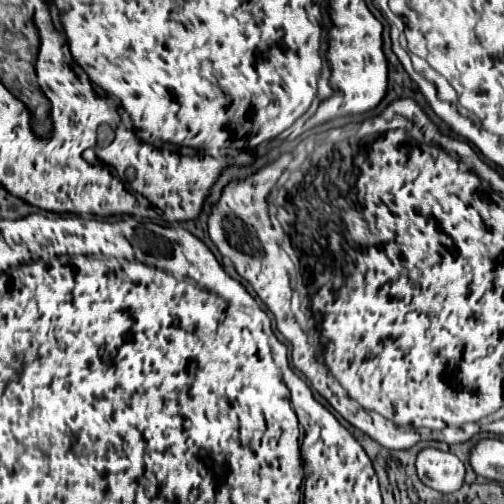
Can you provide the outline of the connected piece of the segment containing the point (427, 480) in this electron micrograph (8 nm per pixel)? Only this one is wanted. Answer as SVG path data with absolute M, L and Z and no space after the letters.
M432 447L418 453L416 469L420 481L440 493L458 491L466 477L466 467L454 453Z

